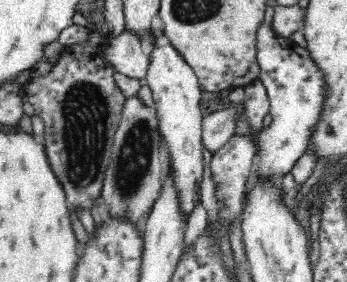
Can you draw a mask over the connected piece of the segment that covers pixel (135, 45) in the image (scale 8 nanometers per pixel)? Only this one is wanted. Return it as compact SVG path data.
M125 28L117 37L109 40L105 57L115 71L133 78L145 79L149 52L143 45L141 34Z

